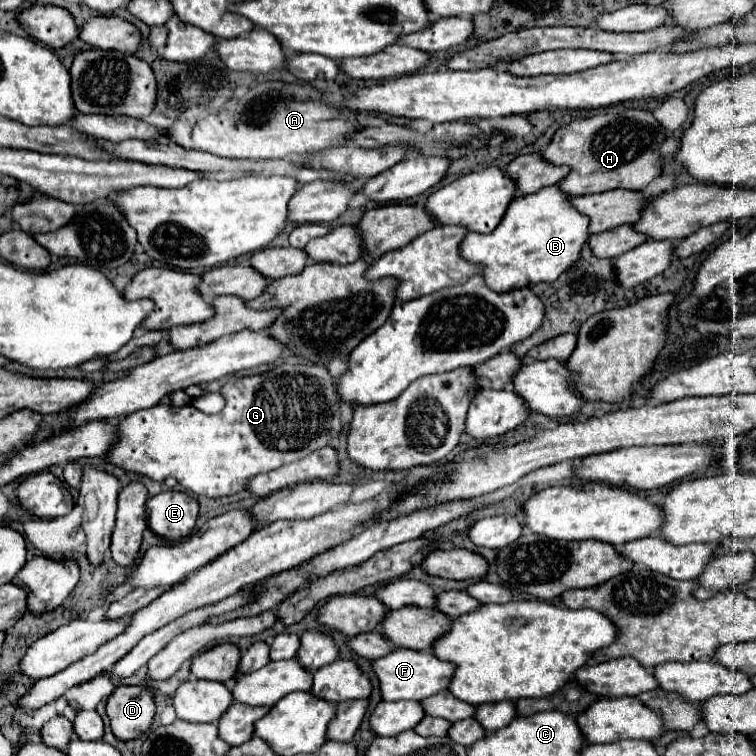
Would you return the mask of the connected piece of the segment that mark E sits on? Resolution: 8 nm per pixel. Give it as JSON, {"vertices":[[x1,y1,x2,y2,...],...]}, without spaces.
{"vertices":[[163,491,147,499,149,529,167,541,185,539,195,527,197,513,197,499,181,491]]}

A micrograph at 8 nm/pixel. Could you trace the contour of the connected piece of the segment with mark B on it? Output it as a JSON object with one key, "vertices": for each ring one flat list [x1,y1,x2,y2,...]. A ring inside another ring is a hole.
{"vertices":[[551,185,537,193,515,197,493,233,465,235,461,241,461,253,465,261,483,267,481,277,487,287,505,293,555,281,573,261,579,259,581,247,589,239,587,225,589,219,571,207,569,197,557,185]]}

